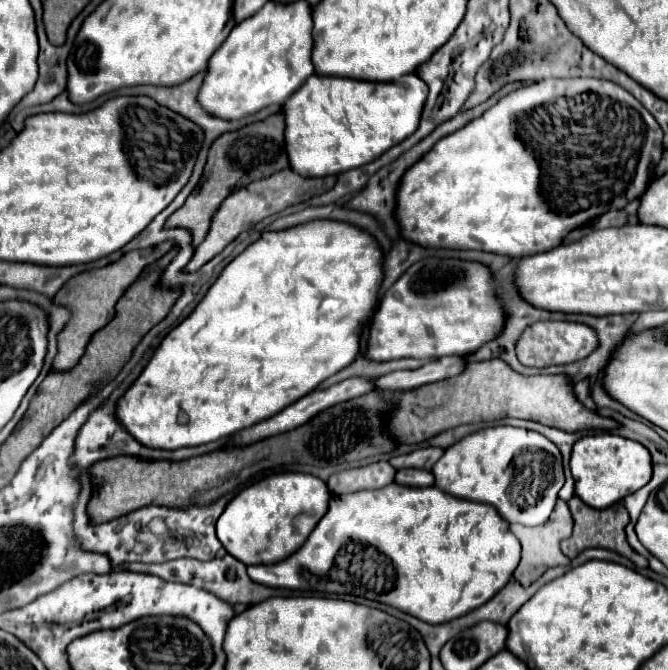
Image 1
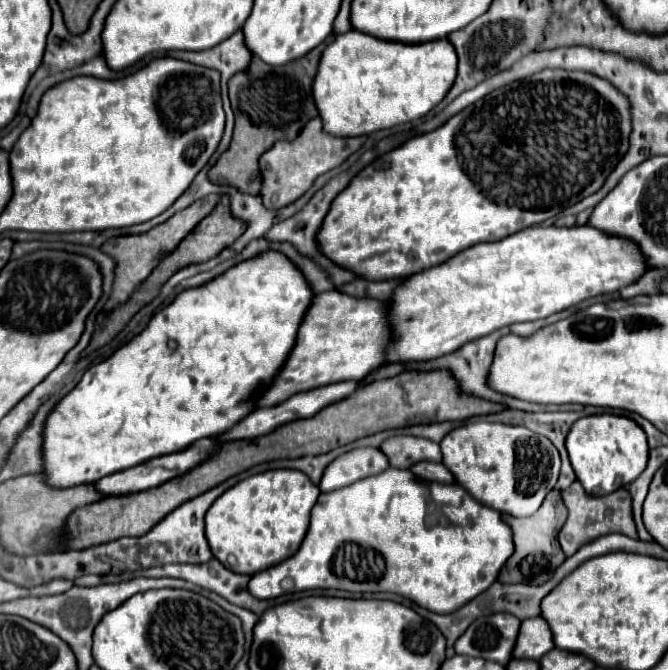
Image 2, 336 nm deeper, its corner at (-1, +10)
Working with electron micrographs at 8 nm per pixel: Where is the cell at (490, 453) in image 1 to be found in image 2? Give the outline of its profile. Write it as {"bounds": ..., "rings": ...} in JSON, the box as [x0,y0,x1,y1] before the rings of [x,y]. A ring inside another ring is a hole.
{"bounds":[440,422,560,516],"rings":[[[472,422],[448,432],[440,448],[442,464],[454,474],[456,484],[478,502],[512,516],[532,516],[560,474],[560,454],[554,444],[524,426]]]}

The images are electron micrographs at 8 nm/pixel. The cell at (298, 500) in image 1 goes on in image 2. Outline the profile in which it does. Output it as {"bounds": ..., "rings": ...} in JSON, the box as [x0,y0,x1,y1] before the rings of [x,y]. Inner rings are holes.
{"bounds":[206,470,320,574],"rings":[[[266,470],[226,490],[206,512],[206,538],[212,554],[230,570],[256,574],[300,548],[310,522],[310,510],[320,488],[300,470]]]}

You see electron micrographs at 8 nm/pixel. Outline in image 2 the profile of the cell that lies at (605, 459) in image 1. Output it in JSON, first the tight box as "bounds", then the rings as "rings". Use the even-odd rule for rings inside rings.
{"bounds":[566,414,648,496],"rings":[[[594,414],[580,418],[574,422],[566,438],[566,448],[576,478],[590,496],[606,496],[618,488],[628,486],[644,472],[648,462],[646,434],[634,420],[626,416]]]}

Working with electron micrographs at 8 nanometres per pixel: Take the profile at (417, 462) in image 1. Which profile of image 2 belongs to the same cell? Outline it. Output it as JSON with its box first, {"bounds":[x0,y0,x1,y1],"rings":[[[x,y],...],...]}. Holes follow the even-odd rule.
{"bounds":[382,436,440,468],"rings":[[[392,436],[382,442],[382,452],[388,456],[392,468],[408,468],[414,462],[430,460],[430,462],[440,462],[440,446],[432,440],[426,438],[416,438],[416,436]]]}

